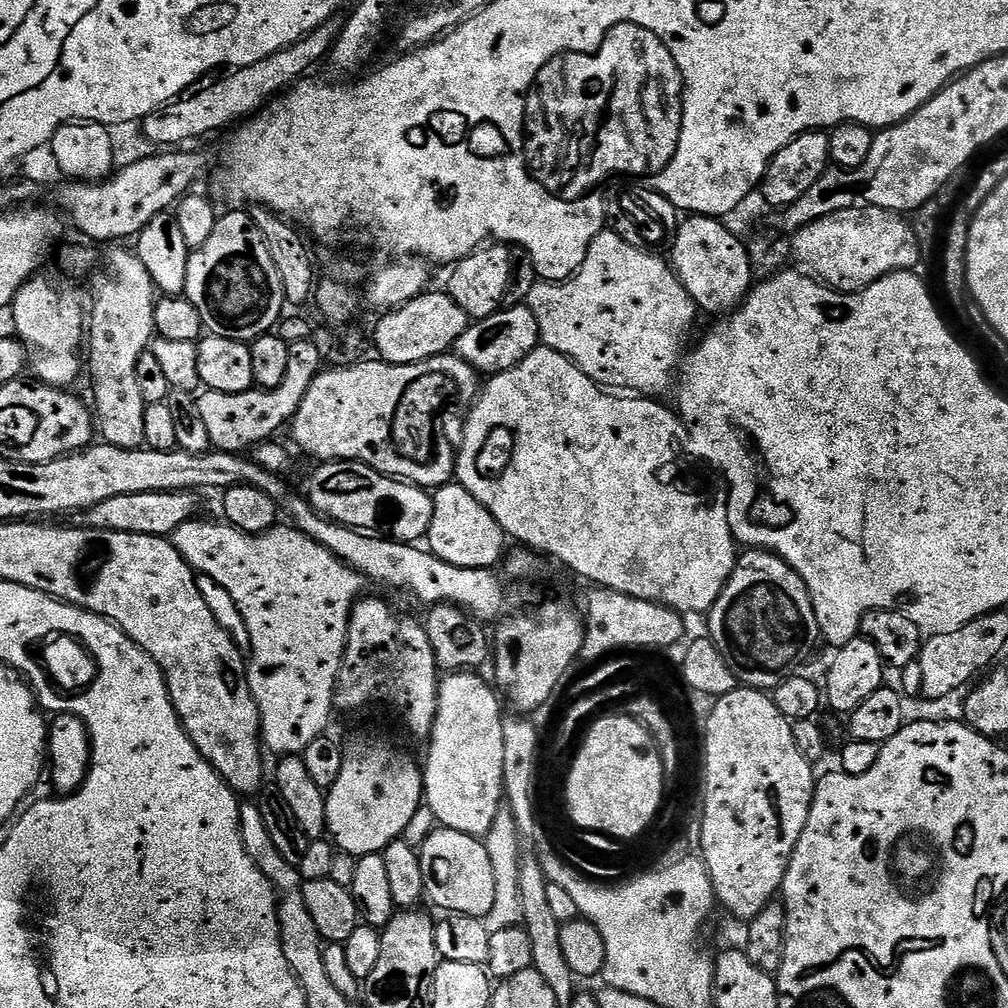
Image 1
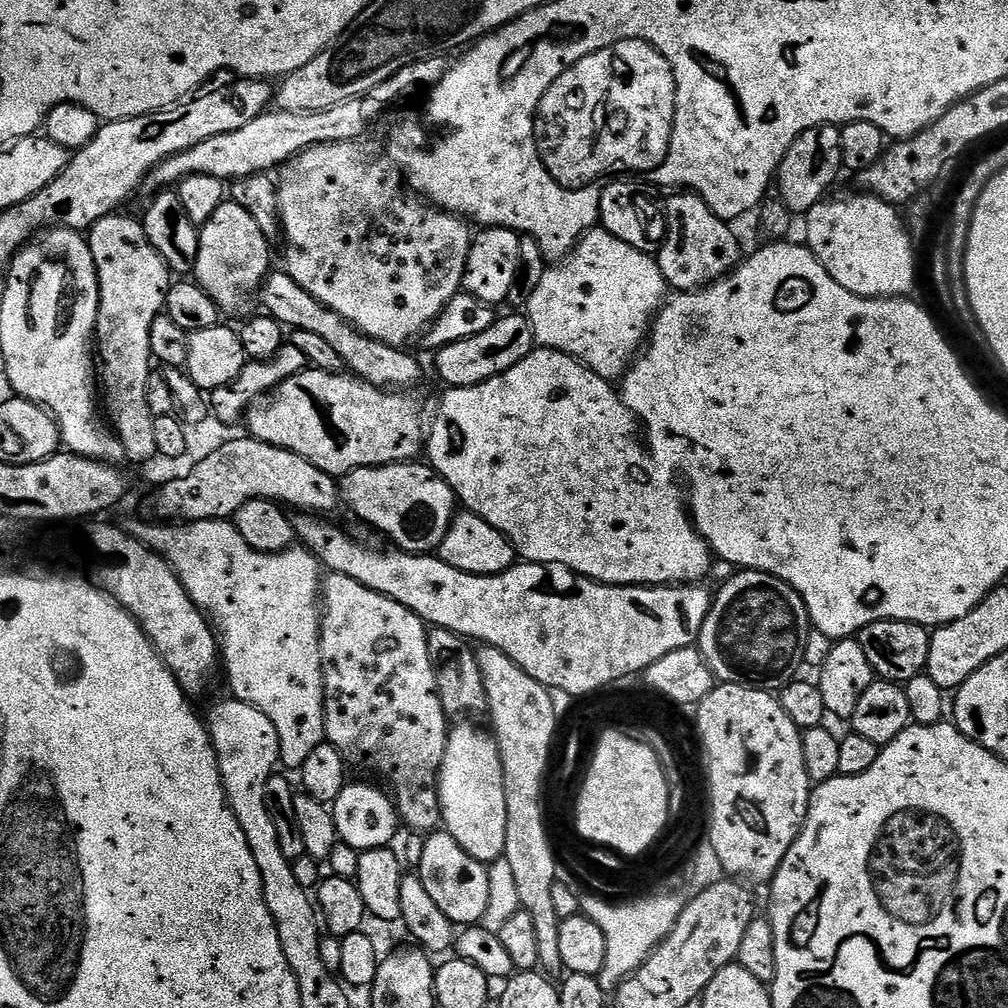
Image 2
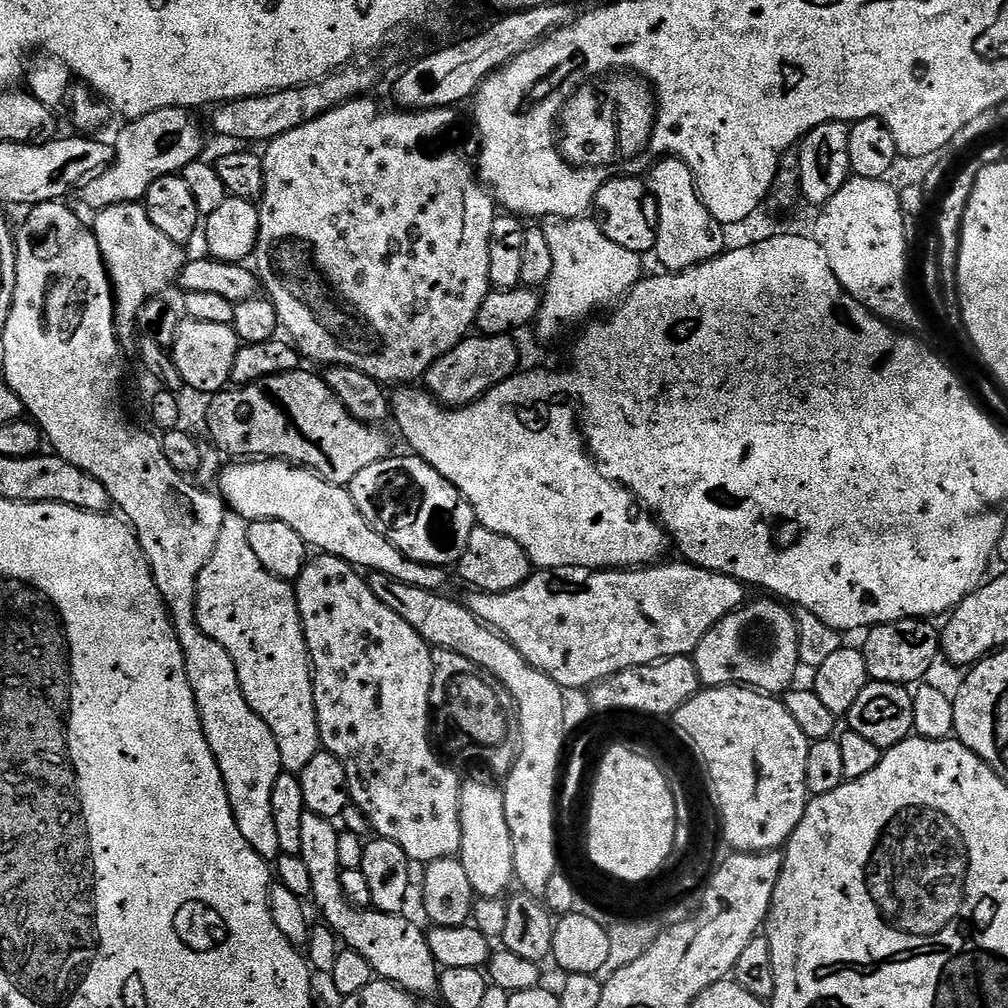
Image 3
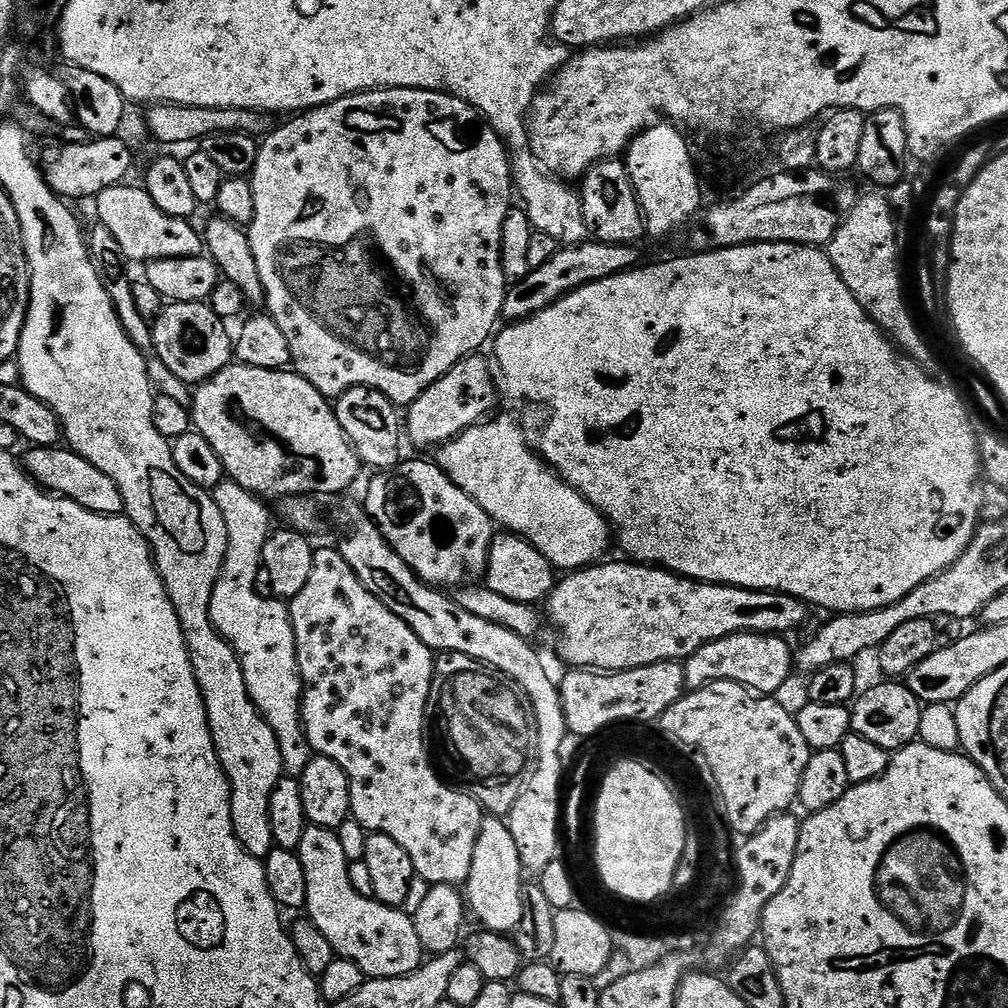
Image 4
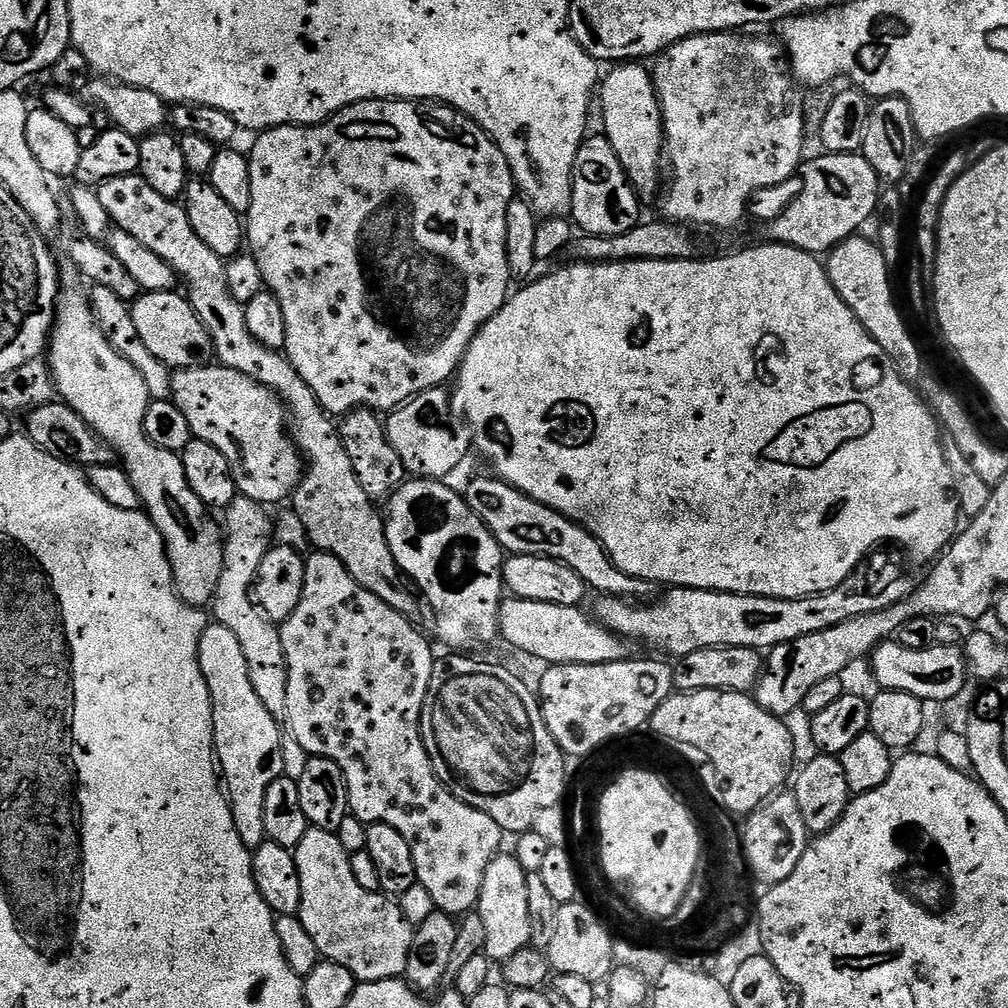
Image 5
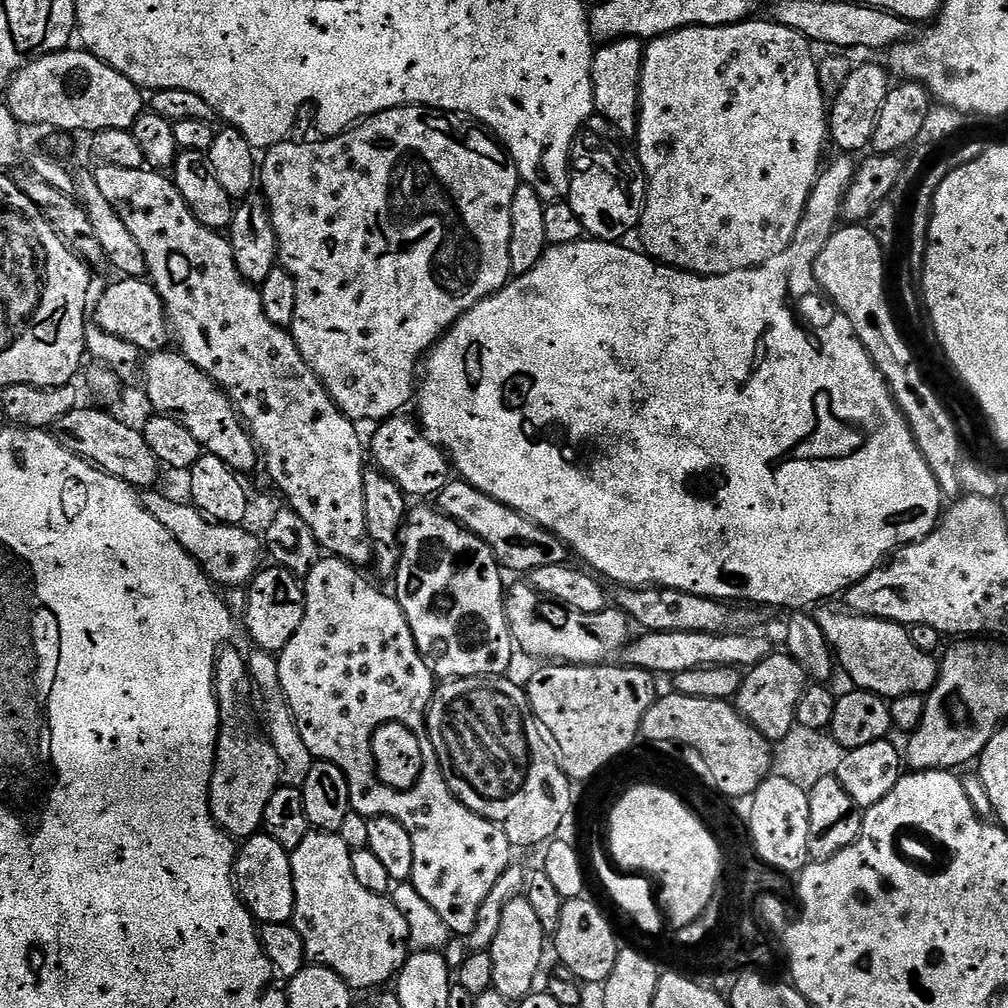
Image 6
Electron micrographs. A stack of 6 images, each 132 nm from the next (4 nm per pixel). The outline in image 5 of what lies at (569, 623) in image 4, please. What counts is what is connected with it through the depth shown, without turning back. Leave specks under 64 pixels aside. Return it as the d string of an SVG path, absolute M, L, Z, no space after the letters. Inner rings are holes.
M892 564L885 568L872 568L868 573L853 571L841 584L834 586L834 590L804 596L800 600L672 586L665 591L668 593L664 597L661 595L655 602L629 602L605 595L601 599L598 620L625 641L641 640L652 648L669 652L672 658L694 654L694 650L703 648L771 650L779 644L794 642L794 638L818 634L818 630L830 630L830 626L838 626L838 622L886 610L908 599L917 587L917 581L912 581Z

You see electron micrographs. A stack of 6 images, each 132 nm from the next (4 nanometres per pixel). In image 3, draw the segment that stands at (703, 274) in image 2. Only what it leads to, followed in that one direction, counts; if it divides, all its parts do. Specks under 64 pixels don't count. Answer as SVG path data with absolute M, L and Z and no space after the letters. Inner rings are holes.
M660 158L655 161L656 164L649 170L646 175L646 192L649 197L656 199L656 212L660 217L655 217L654 227L656 229L656 247L654 256L660 259L660 264L665 273L685 272L694 266L704 264L708 260L712 260L715 256L721 256L726 250L724 244L725 225L718 222L718 218L714 218L714 214L710 214L710 210L706 210L706 206L700 197L700 189L696 187L696 179L690 170L690 166L686 166L684 160L675 158Z

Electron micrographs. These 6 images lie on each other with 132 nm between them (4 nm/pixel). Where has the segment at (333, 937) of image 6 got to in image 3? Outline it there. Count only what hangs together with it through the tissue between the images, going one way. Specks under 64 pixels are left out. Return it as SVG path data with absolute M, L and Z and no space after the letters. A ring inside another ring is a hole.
M305 811L302 818L302 850L300 857L306 862L310 870L310 878L314 882L311 899L316 900L320 912L324 915L323 923L336 933L342 941L345 949L362 954L366 962L370 962L373 973L379 979L390 980L399 988L405 988L417 998L423 996L435 997L438 992L438 965L428 945L425 929L420 929L412 920L407 920L407 915L393 914L391 912L378 912L367 908L356 908L344 897L344 891L340 885L341 866L338 862L338 838L340 832L333 821L322 818L318 814Z

